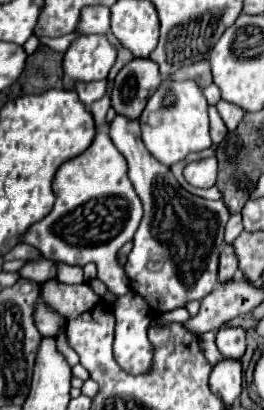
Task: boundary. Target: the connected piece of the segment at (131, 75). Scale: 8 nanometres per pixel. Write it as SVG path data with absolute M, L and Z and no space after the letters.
M134 58L126 64L118 72L112 88L112 108L116 114L126 116L128 120L138 120L146 100L156 92L160 80L158 64L148 58Z

